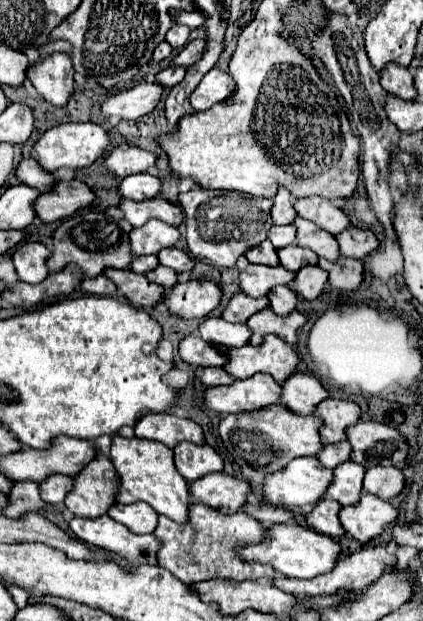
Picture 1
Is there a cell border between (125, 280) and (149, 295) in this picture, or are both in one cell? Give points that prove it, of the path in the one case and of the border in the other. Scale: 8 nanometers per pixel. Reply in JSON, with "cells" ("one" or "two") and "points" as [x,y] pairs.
{"cells":"one","points":[[137,284]]}

